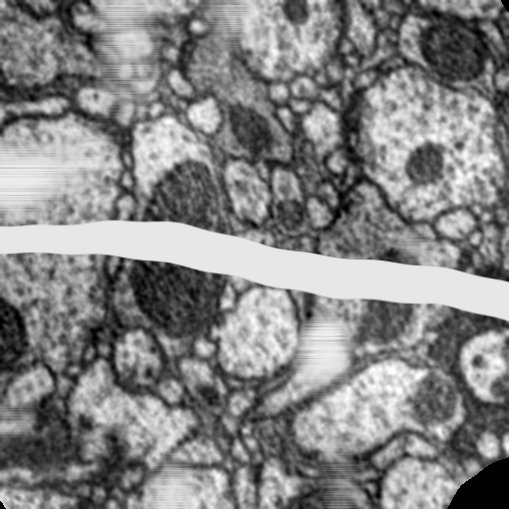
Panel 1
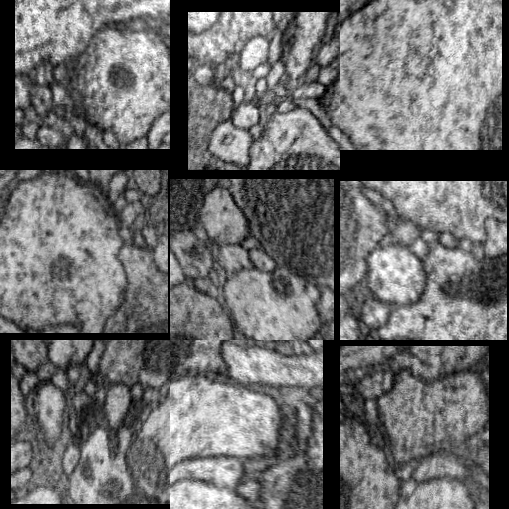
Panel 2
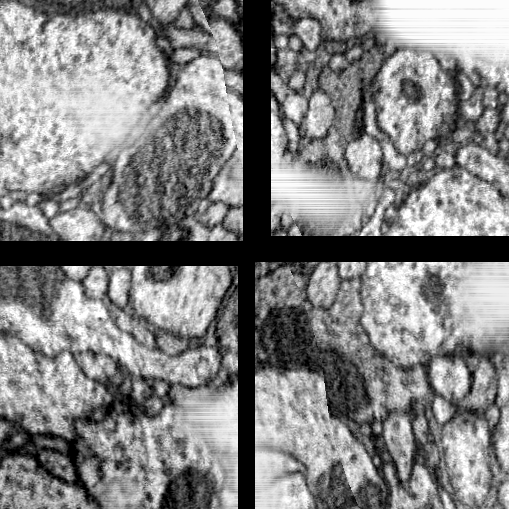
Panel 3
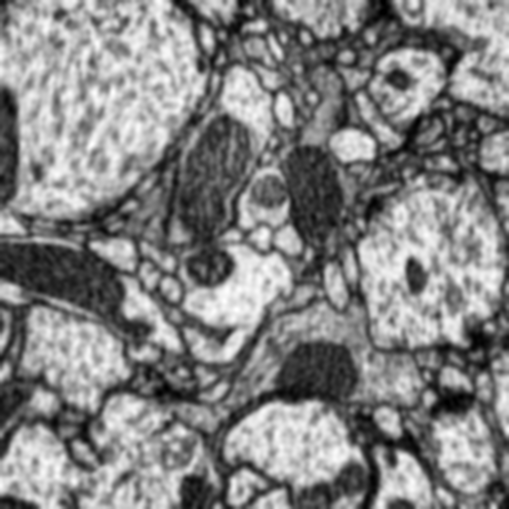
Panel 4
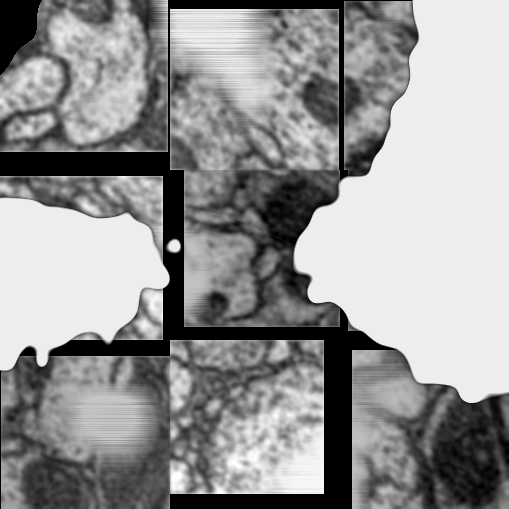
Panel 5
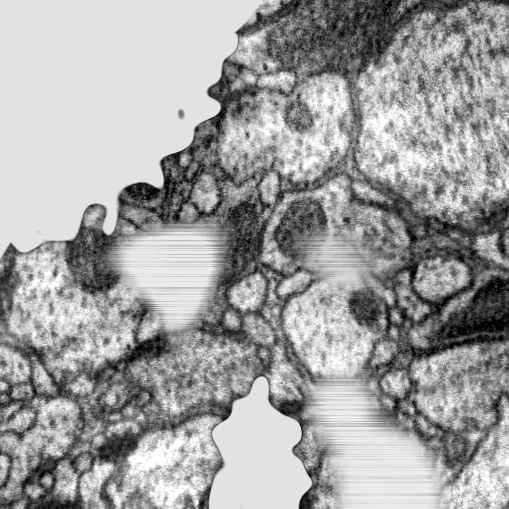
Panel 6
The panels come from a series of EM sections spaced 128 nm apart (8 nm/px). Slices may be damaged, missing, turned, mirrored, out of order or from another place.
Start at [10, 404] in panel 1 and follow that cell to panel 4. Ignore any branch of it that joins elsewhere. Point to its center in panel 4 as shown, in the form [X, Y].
[6, 226]

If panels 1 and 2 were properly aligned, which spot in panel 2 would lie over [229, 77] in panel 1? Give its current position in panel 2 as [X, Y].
[200, 129]

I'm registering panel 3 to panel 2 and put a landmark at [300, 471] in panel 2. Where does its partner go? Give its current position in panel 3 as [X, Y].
[196, 472]

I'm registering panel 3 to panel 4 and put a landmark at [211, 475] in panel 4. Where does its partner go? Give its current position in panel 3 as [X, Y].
[215, 462]

